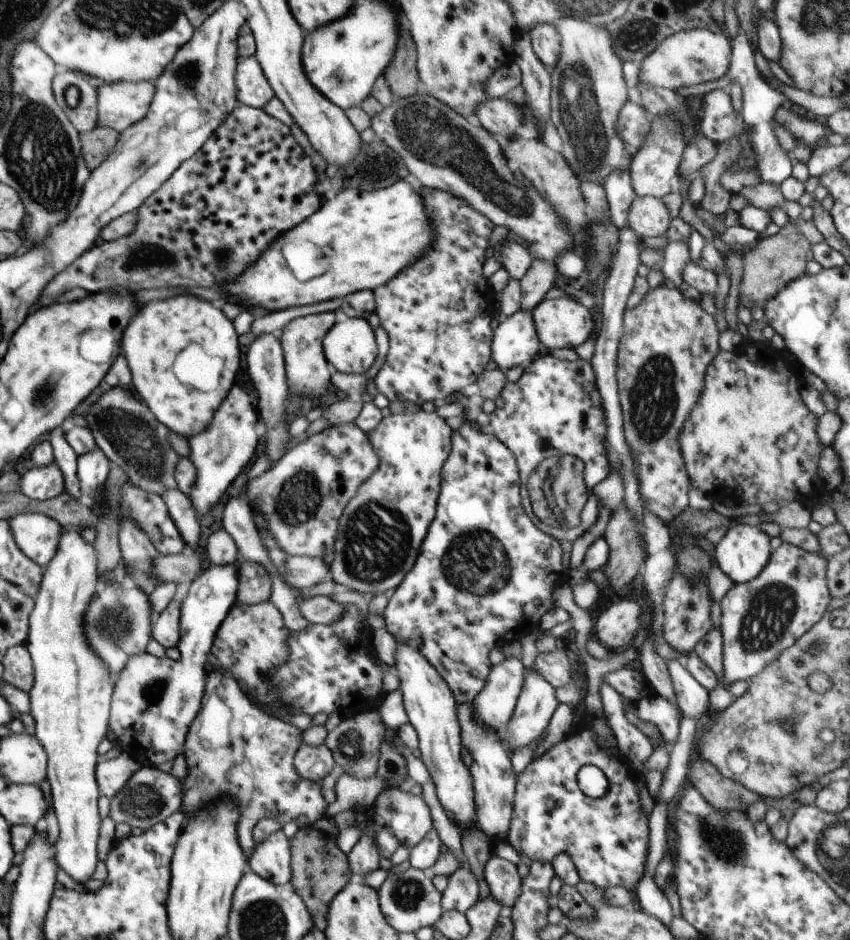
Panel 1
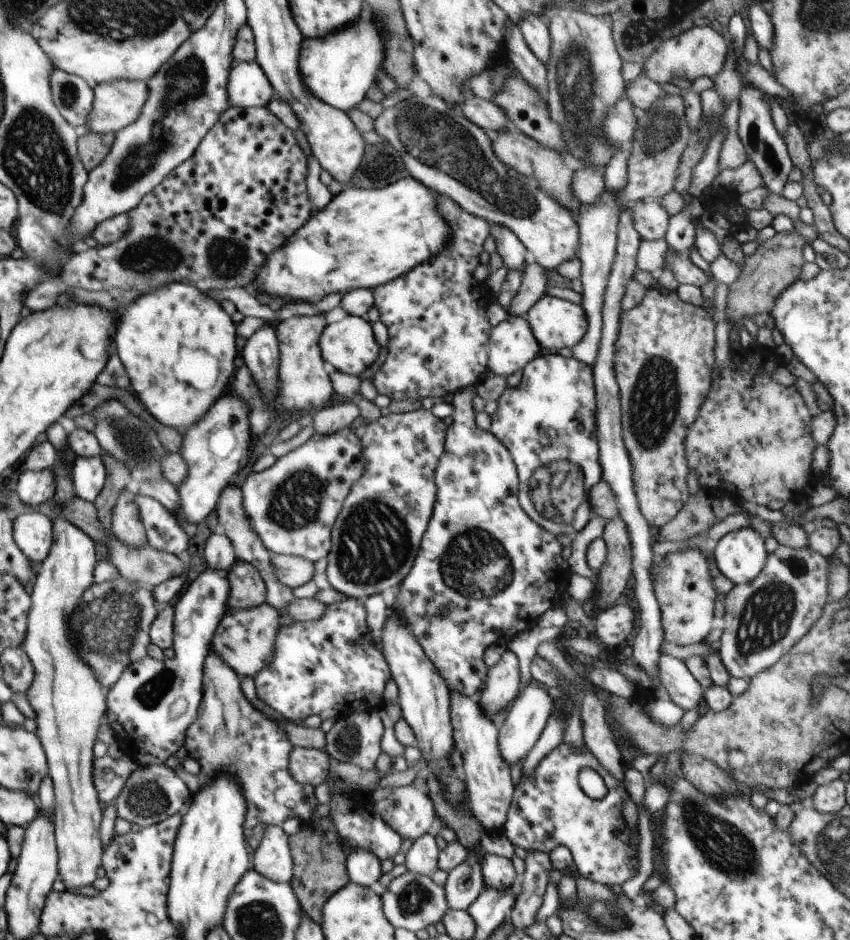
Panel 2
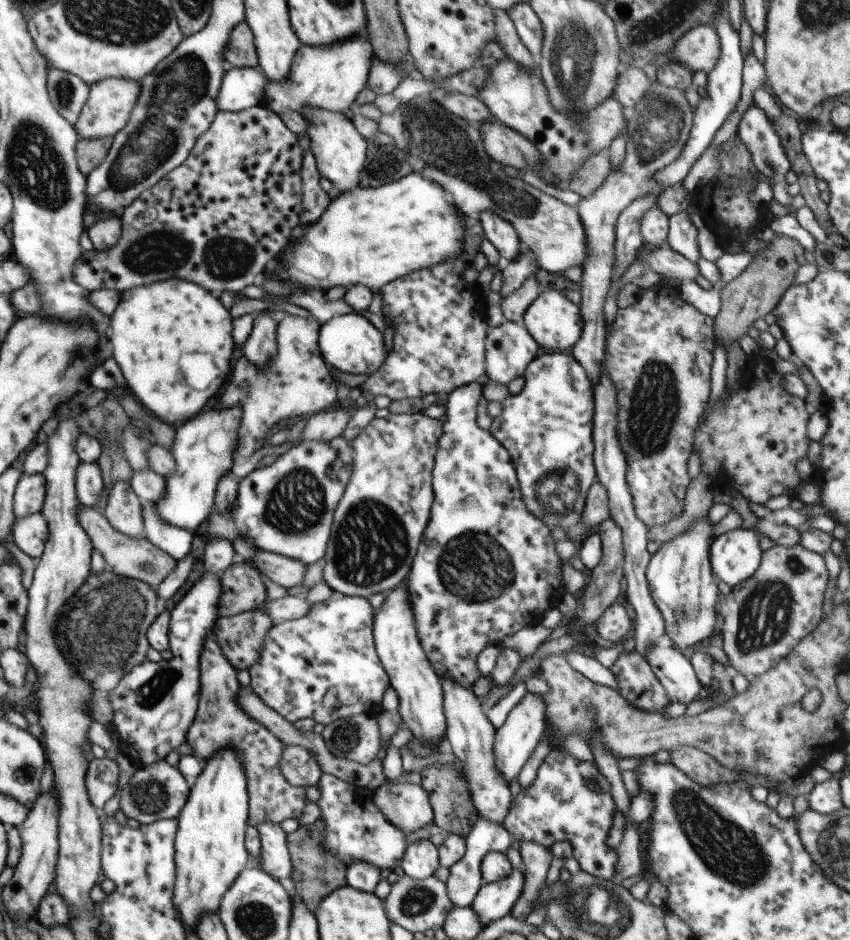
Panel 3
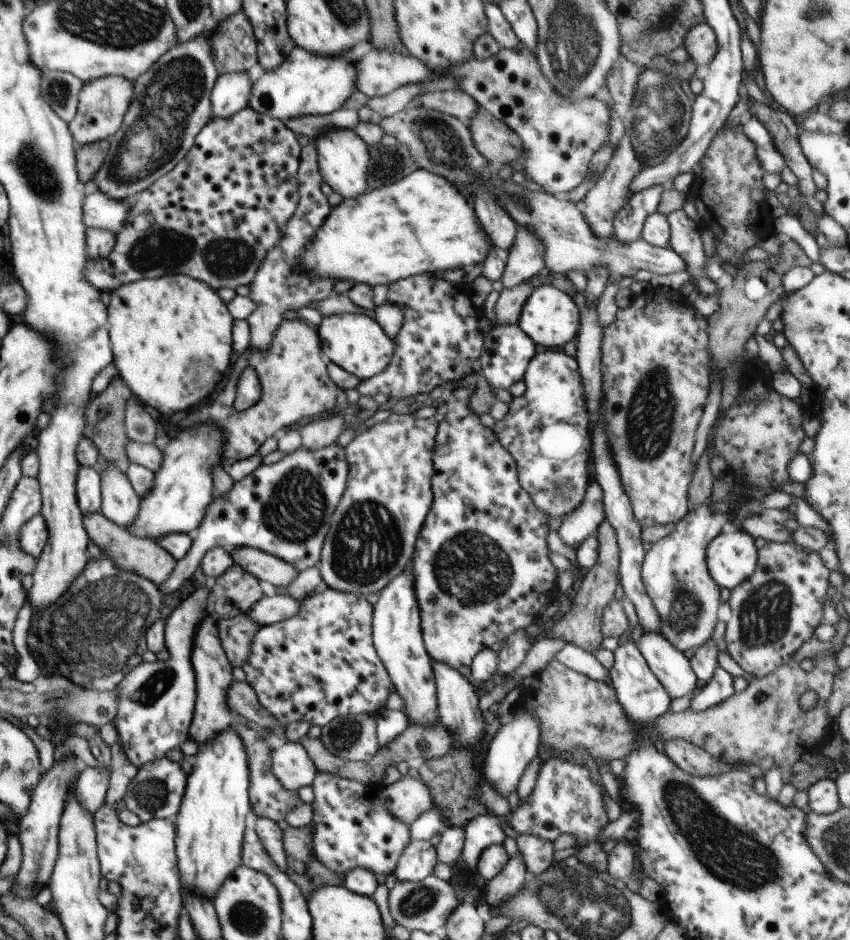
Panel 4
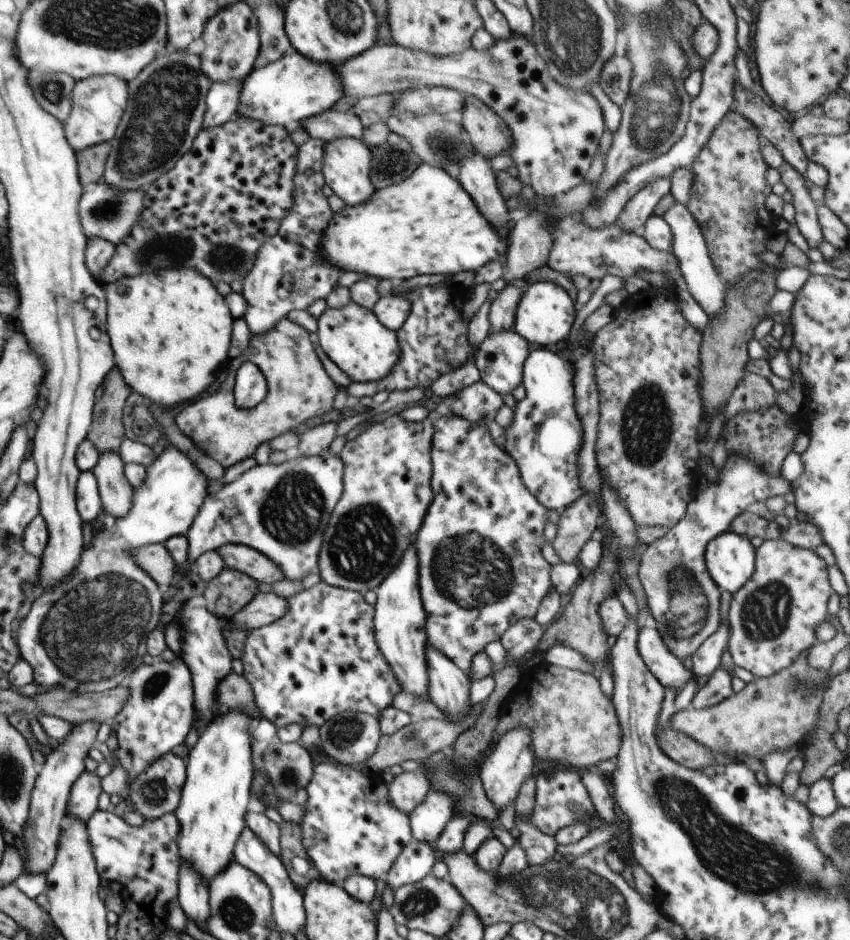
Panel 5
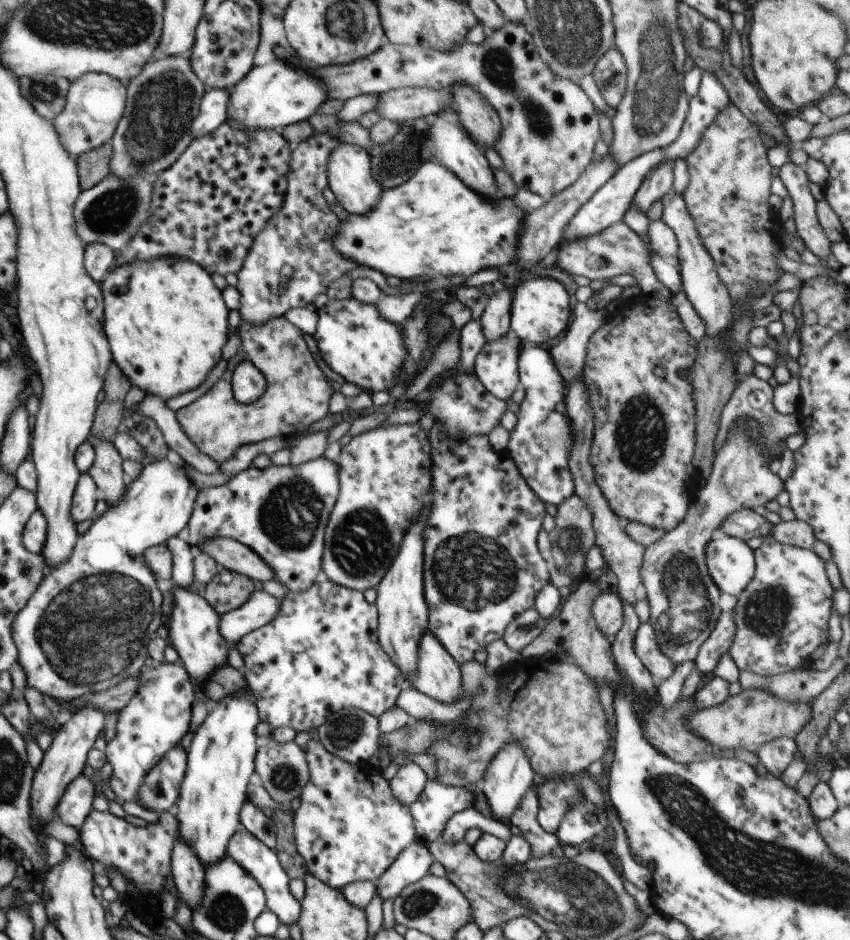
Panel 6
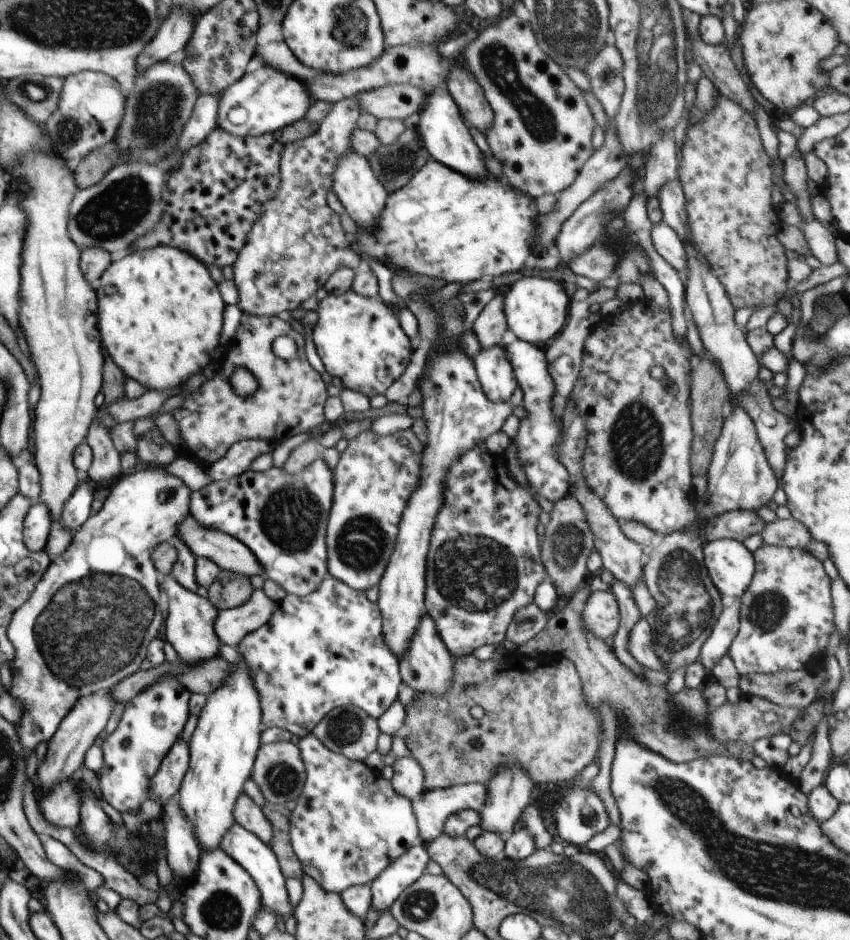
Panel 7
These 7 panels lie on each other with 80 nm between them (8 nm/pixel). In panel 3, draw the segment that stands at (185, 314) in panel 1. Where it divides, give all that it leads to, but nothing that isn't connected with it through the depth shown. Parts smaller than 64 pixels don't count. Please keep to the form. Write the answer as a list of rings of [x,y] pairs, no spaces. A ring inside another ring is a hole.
[[[168,278],[166,280],[152,283],[151,285],[136,287],[124,291],[121,302],[118,304],[118,307],[112,316],[110,316],[109,326],[111,356],[116,359],[120,370],[123,372],[128,392],[131,393],[139,403],[141,403],[148,413],[156,416],[165,423],[169,423],[170,425],[174,424],[174,422],[183,422],[184,424],[186,421],[194,419],[194,416],[199,414],[202,408],[206,406],[206,402],[208,402],[212,396],[220,396],[220,394],[218,394],[218,390],[222,388],[220,384],[224,384],[224,382],[226,382],[226,378],[228,378],[228,374],[230,374],[230,360],[232,360],[232,354],[234,354],[234,349],[236,347],[236,342],[233,339],[233,318],[231,317],[231,312],[227,310],[222,303],[220,303],[219,297],[212,296],[212,293],[208,292],[204,287],[198,286],[196,283],[190,281],[185,281],[184,279]],[[186,352],[190,352],[190,354],[198,354],[198,352],[200,352],[200,354],[212,354],[212,356],[214,356],[212,360],[214,360],[214,362],[220,362],[220,376],[218,376],[218,382],[214,382],[214,386],[206,388],[206,392],[194,390],[194,388],[186,382],[186,378],[180,374],[180,370],[178,370],[178,362],[180,362],[182,354],[186,354]]]

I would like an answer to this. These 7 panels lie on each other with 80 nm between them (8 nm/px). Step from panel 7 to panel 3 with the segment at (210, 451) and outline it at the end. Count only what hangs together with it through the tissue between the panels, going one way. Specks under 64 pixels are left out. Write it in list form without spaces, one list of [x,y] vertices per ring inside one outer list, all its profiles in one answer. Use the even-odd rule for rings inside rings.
[[[288,314],[277,324],[277,355],[275,359],[271,359],[266,369],[260,369],[253,365],[244,356],[234,366],[232,374],[230,374],[232,376],[230,386],[226,386],[220,408],[227,409],[236,404],[240,404],[243,408],[241,427],[239,428],[239,448],[235,452],[237,461],[249,459],[256,450],[262,448],[267,443],[270,428],[276,426],[280,420],[298,415],[316,414],[331,409],[332,404],[337,401],[337,382],[326,368],[325,360],[320,352],[319,330],[321,326],[318,319],[311,314],[309,317]]]

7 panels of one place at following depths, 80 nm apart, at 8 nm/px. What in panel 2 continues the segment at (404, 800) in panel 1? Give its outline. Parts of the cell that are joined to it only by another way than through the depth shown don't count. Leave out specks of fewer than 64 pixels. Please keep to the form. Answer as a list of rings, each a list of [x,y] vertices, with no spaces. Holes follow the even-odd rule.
[[[412,785],[380,787],[371,797],[372,810],[404,840],[415,841],[424,836],[437,816],[431,798]]]

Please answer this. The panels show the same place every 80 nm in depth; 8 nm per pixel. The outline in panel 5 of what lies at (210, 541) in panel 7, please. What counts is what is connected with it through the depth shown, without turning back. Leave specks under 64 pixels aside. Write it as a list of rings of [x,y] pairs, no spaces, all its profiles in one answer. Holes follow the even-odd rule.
[[[227,544],[216,551],[228,568],[247,574],[257,583],[273,585],[286,579],[282,569],[273,560],[248,545]]]

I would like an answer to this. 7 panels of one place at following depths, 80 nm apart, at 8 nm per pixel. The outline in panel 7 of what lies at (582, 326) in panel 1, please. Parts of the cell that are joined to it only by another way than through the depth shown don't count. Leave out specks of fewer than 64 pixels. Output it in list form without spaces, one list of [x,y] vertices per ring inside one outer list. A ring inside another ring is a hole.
[[[524,277],[502,292],[507,325],[523,341],[545,347],[563,329],[572,299],[564,287],[552,279]]]

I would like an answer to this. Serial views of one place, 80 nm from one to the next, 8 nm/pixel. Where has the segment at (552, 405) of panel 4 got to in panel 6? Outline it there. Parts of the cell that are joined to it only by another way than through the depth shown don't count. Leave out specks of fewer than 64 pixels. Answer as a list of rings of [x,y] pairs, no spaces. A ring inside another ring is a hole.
[[[521,341],[518,364],[525,397],[515,414],[517,423],[515,429],[509,432],[505,454],[516,463],[522,478],[536,496],[544,504],[554,504],[557,507],[575,494],[575,484],[569,468],[573,426],[565,407],[567,386],[548,347]]]

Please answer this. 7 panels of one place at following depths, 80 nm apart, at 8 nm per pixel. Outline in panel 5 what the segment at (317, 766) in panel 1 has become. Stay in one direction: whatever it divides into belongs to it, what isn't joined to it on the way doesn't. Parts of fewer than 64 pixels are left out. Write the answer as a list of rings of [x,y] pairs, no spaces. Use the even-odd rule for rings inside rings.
[[[301,742],[270,744],[263,753],[264,771],[282,801],[294,801],[296,792],[306,788],[314,774],[314,760]]]

